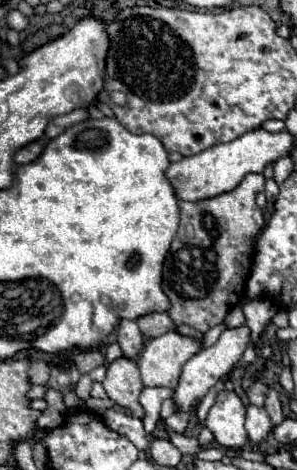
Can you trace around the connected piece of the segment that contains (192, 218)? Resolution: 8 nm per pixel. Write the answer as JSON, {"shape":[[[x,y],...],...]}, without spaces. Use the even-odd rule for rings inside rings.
{"shape":[[[249,173],[233,191],[201,201],[179,201],[181,225],[163,265],[163,293],[169,297],[169,317],[175,325],[185,323],[207,333],[245,295],[253,247],[265,225],[263,211],[255,203],[263,185],[263,175]]]}

